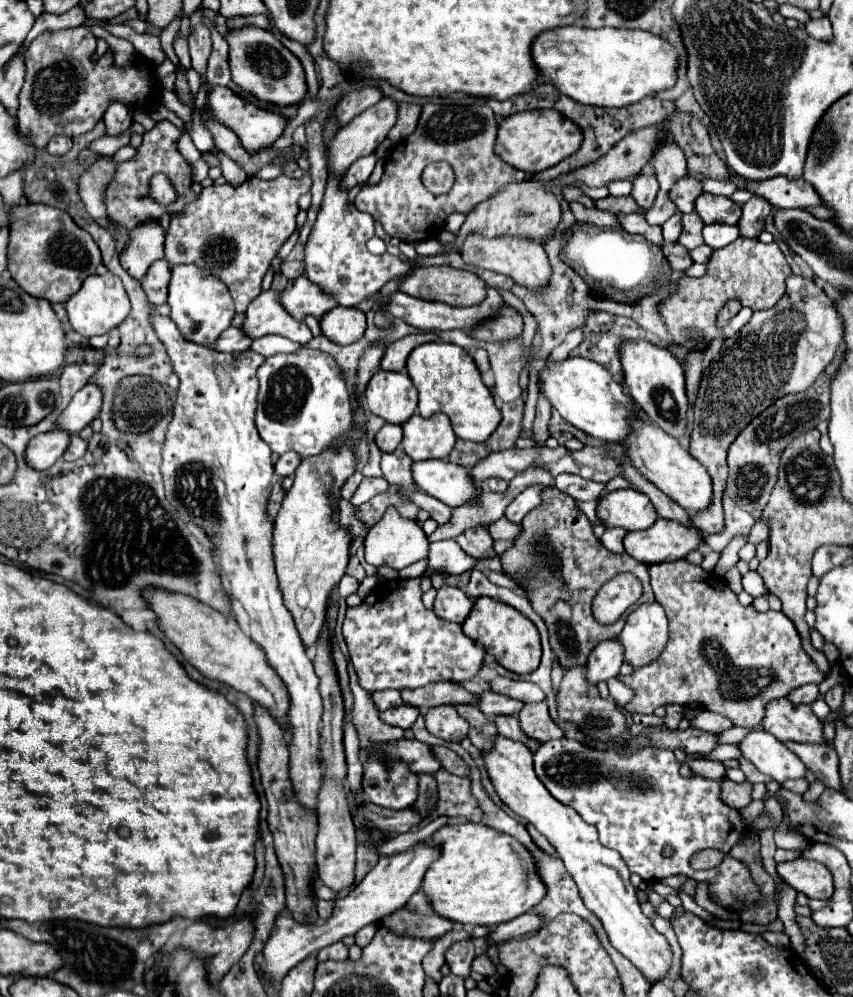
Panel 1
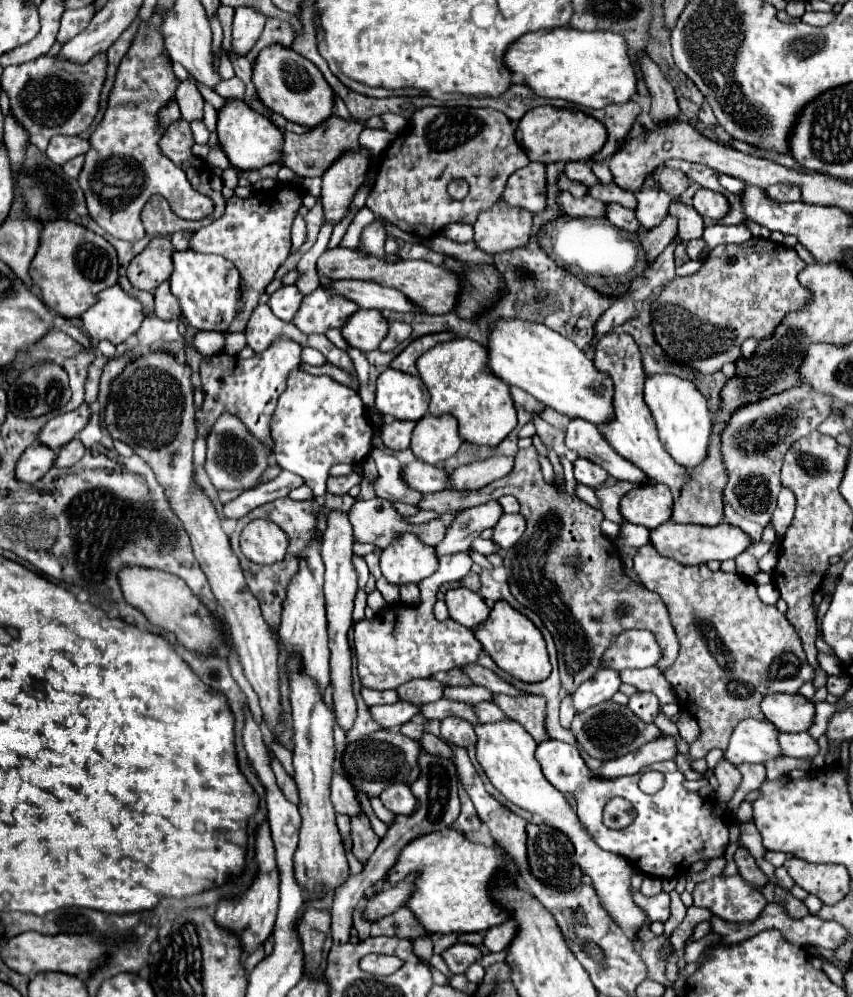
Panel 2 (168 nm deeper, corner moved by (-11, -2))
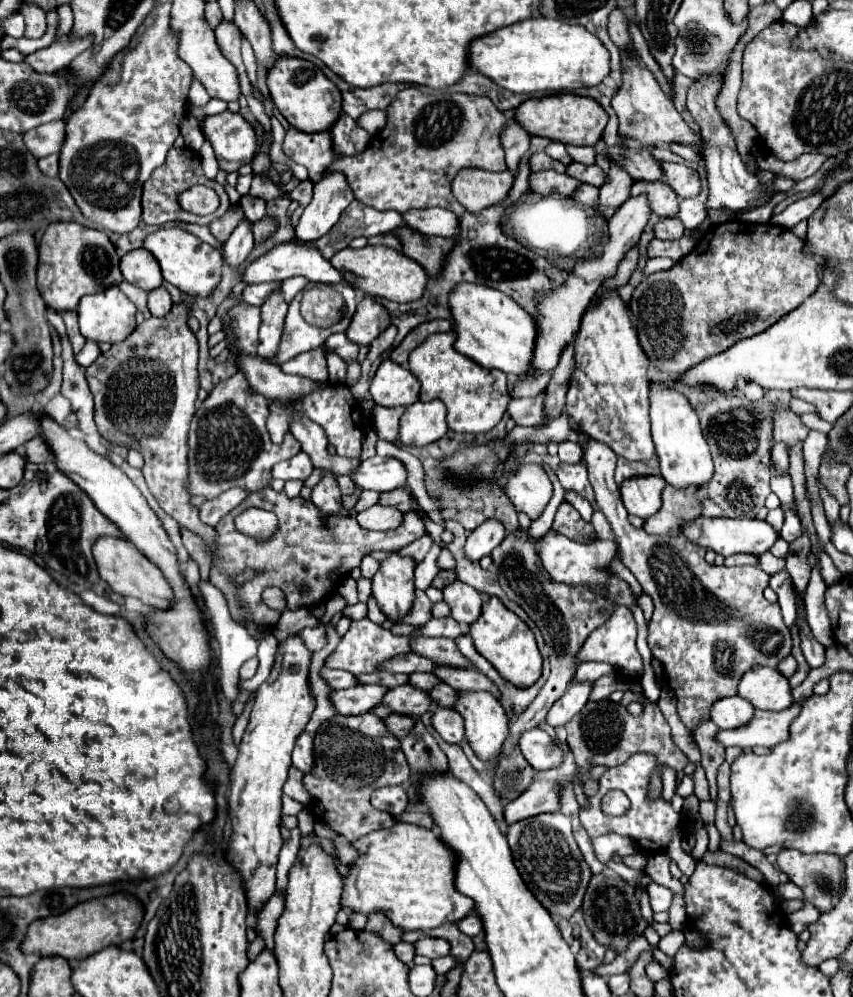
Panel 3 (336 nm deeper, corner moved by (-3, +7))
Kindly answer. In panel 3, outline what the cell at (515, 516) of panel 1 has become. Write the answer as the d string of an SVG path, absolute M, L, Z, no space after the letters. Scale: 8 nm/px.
M486 519L482 525L478 525L466 539L464 551L466 557L472 561L478 561L484 555L490 555L494 547L498 547L502 543L506 535L506 529L502 525L502 521L498 519Z

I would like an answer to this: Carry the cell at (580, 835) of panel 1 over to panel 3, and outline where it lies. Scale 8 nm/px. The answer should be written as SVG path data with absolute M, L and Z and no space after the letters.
M478 691L478 693L460 693L458 705L454 707L466 725L466 739L472 747L472 751L476 753L476 757L488 765L498 765L498 757L502 755L502 745L510 735L510 723L506 717L506 711L502 709L500 701L486 693L486 691Z

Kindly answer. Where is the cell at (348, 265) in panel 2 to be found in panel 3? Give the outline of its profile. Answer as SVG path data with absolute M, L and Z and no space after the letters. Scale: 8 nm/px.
M366 245L362 249L346 247L346 249L340 249L330 259L330 263L338 271L342 271L348 281L358 283L358 289L362 289L364 293L378 295L378 297L384 297L384 299L390 299L396 303L416 301L428 285L428 273L426 273L426 269L422 269L422 265L414 263L404 253L390 249L386 245Z

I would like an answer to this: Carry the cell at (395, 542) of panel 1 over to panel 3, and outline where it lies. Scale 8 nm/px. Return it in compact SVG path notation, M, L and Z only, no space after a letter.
M392 553L380 563L372 579L372 595L376 597L388 619L402 619L414 601L414 561Z

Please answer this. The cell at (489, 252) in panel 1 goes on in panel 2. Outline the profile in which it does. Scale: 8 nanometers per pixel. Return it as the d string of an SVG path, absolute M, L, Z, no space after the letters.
M504 200L478 214L474 242L488 254L498 254L524 246L532 228L532 214L526 208L510 206Z

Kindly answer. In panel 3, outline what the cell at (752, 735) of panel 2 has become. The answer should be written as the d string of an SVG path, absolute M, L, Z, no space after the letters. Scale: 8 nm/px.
M724 697L712 705L710 717L720 729L740 729L752 721L754 707L742 697Z

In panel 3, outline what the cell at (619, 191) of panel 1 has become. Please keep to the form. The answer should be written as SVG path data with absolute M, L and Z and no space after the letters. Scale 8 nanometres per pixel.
M568 145L566 151L570 153L570 157L574 161L580 161L584 165L590 165L590 163L596 163L596 149L594 147L572 147Z

